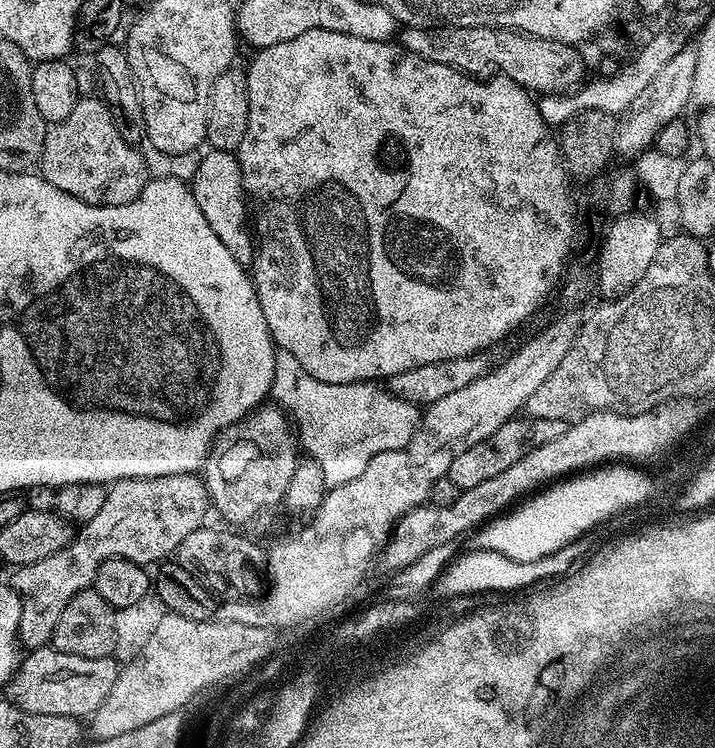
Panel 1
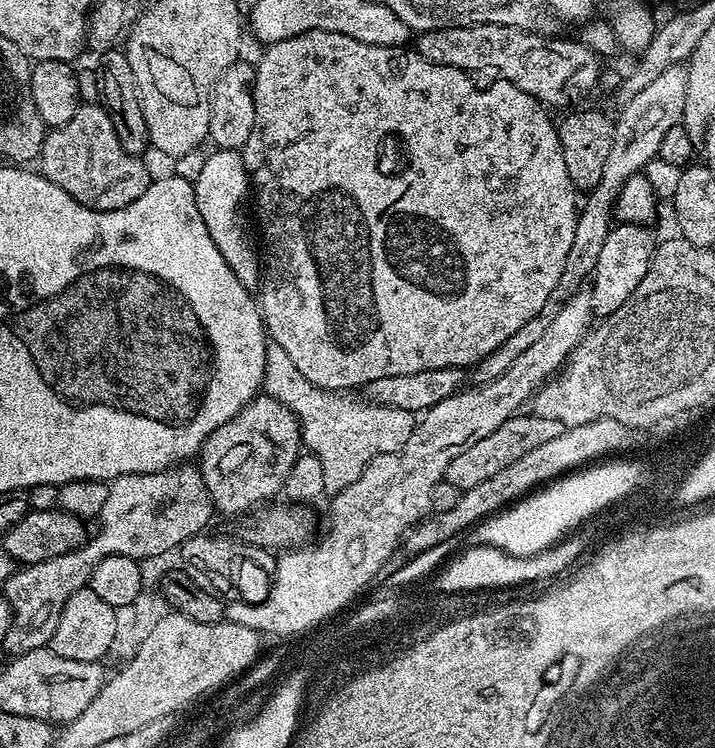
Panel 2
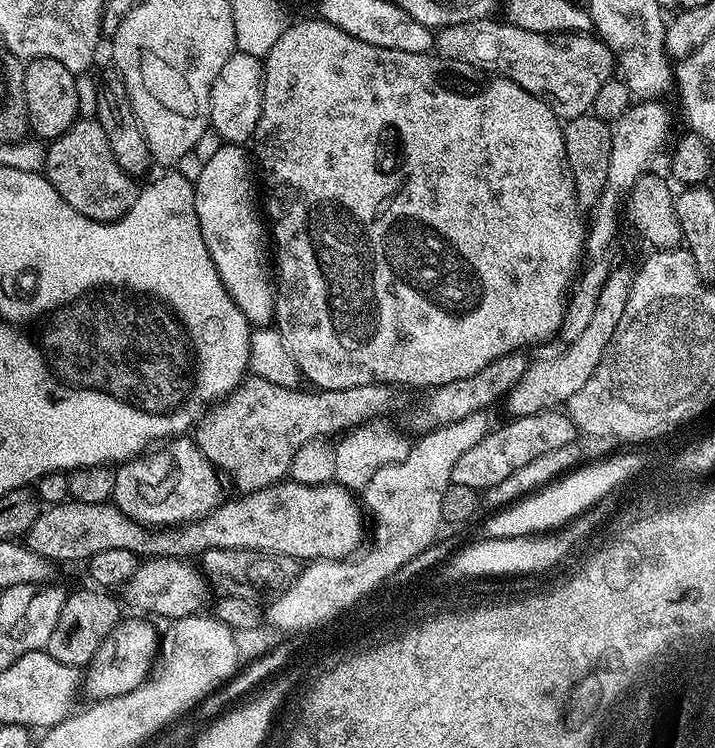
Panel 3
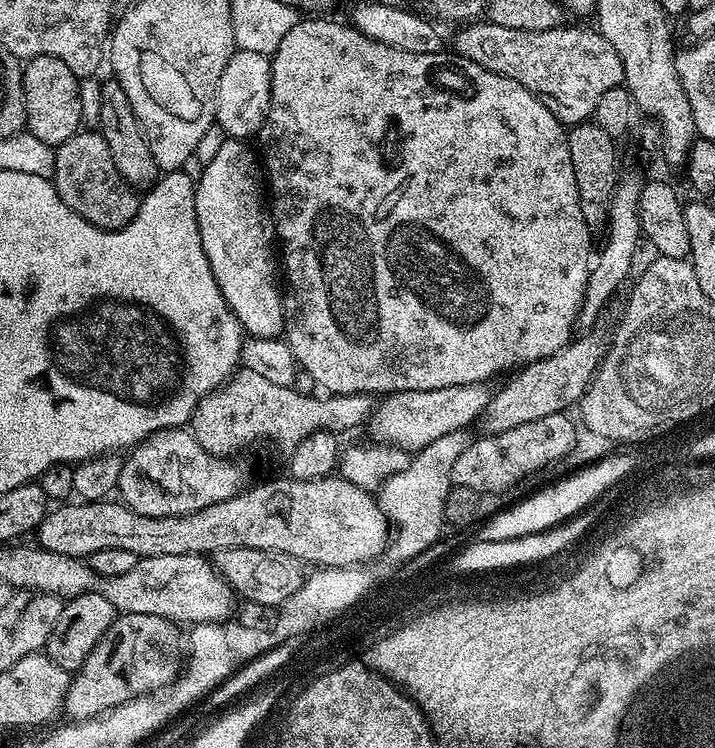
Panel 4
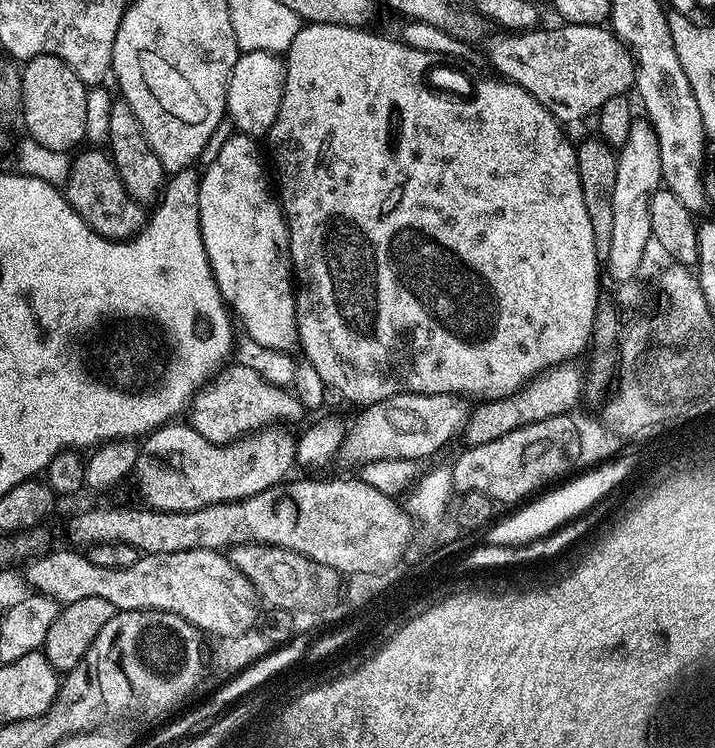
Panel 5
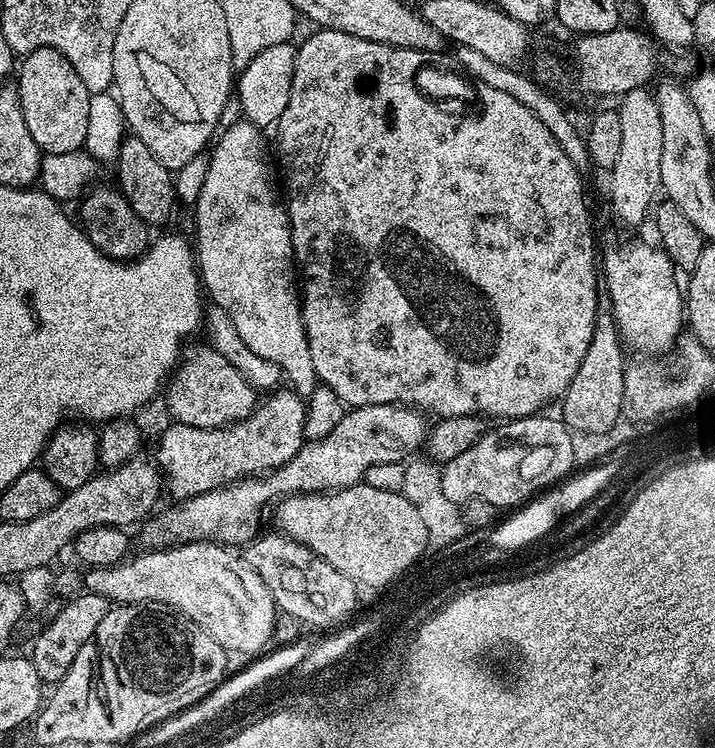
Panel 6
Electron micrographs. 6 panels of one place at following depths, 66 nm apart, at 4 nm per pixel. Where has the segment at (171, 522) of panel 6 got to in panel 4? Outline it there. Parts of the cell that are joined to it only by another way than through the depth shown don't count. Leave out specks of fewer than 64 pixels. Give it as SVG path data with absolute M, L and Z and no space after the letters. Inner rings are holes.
M487 383L455 384L438 390L425 392L394 392L383 397L375 405L368 417L366 430L377 444L387 444L403 448L405 453L415 454L430 446L430 442L442 438L442 434L467 429L467 424L475 425L479 416L490 402L493 389Z

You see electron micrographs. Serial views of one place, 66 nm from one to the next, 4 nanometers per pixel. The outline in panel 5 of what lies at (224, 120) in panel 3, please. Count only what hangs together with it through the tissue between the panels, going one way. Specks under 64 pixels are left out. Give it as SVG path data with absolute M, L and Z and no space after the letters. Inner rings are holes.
M241 52L228 79L227 115L236 123L237 133L253 138L267 137L278 118L284 93L286 64L275 52Z

